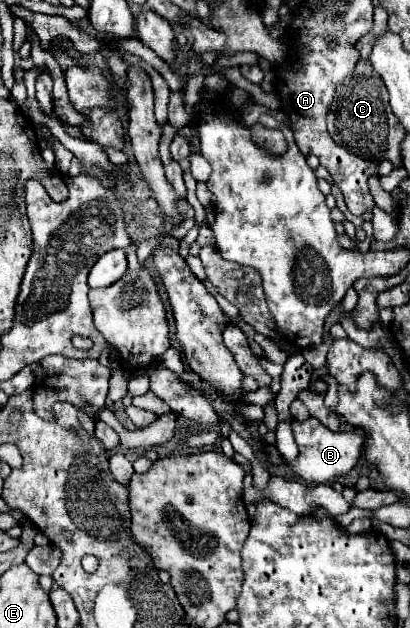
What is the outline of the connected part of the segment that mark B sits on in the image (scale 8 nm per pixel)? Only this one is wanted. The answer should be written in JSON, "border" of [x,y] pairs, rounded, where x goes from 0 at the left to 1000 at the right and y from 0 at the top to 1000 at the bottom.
{"border":[[[749,666],[744,672],[715,669],[710,672],[715,682],[715,694],[720,704],[729,710],[729,736],[720,736],[715,752],[729,755],[744,768],[812,768],[822,761],[846,758],[876,736],[880,729],[880,717],[885,717],[885,704],[890,704],[890,691],[885,685],[827,685],[827,688],[807,688],[802,682],[793,682],[773,666]]]}

